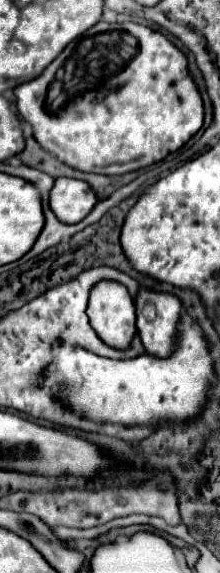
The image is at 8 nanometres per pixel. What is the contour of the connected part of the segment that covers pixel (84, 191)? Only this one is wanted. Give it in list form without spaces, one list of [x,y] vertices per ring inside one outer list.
[[[69,177],[55,179],[49,205],[59,221],[77,223],[85,219],[95,203],[97,197],[95,191],[89,187],[89,183],[79,179],[69,179]]]

